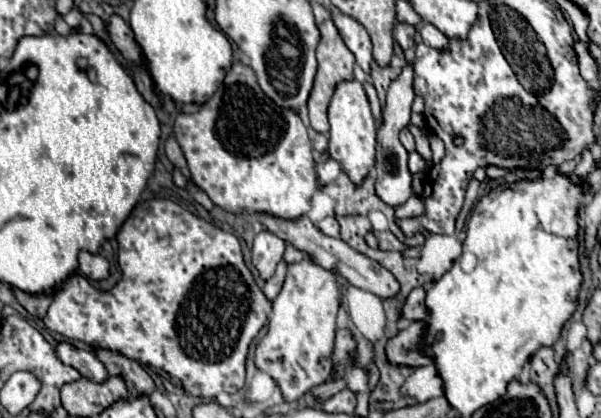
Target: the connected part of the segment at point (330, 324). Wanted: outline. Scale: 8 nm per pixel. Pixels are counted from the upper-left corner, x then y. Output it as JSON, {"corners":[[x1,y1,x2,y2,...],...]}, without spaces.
{"corners":[[308,257,300,263,288,265,284,287,272,301,268,331,258,341,254,353,256,367,278,383,284,401,300,399,306,391,330,377,338,305,340,291,332,271,318,267]]}

